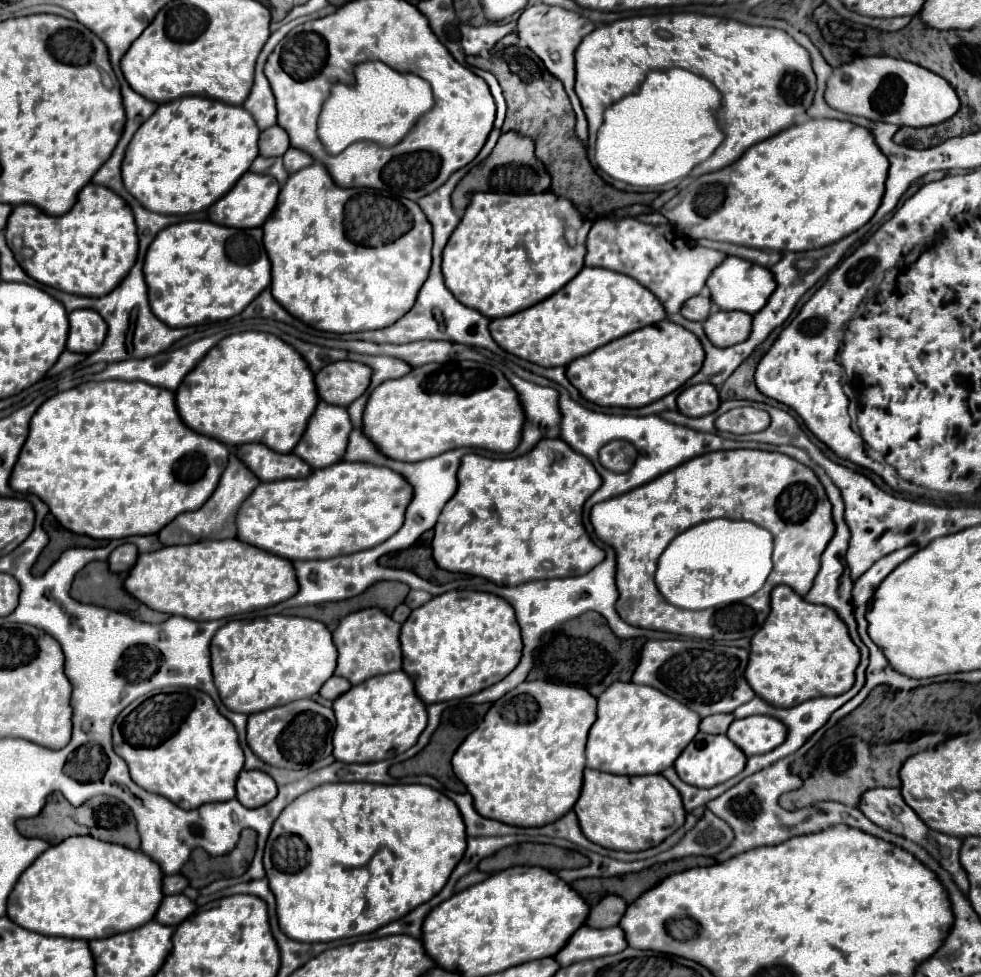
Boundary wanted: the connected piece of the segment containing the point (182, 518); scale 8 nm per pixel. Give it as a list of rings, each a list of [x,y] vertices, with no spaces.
[[[234,446],[230,448],[230,460],[228,466],[220,478],[218,488],[214,490],[214,494],[210,496],[210,500],[206,500],[206,504],[198,510],[194,510],[192,514],[180,514],[176,516],[166,528],[162,528],[160,542],[164,546],[174,546],[174,544],[194,544],[198,540],[224,540],[224,538],[236,538],[236,512],[240,510],[242,502],[248,498],[248,494],[258,486],[258,476],[254,476],[252,472],[246,472],[246,468],[242,468],[242,460],[238,460],[238,456],[234,456]]]

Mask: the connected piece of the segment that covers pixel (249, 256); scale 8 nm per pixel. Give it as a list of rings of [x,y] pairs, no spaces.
[[[186,220],[164,228],[148,248],[144,276],[152,312],[172,328],[196,326],[204,322],[228,320],[240,314],[262,290],[270,286],[270,260],[262,244],[262,228],[228,228],[214,222]]]

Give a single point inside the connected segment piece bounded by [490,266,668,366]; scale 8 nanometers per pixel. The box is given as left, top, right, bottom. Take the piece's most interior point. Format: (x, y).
(599, 305)

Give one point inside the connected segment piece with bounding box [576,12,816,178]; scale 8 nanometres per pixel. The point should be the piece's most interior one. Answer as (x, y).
(766, 80)

